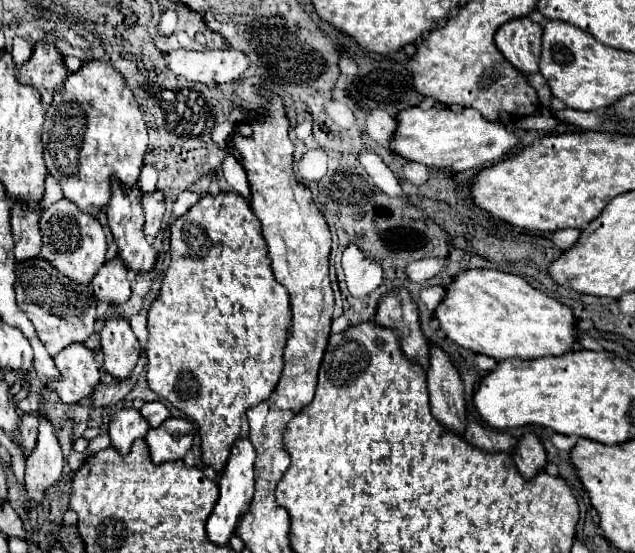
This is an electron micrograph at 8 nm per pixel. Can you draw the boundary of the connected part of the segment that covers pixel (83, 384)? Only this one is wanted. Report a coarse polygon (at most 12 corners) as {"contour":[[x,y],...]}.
{"contour":[[71,344],[55,356],[53,392],[77,404],[99,384],[93,350]]}

